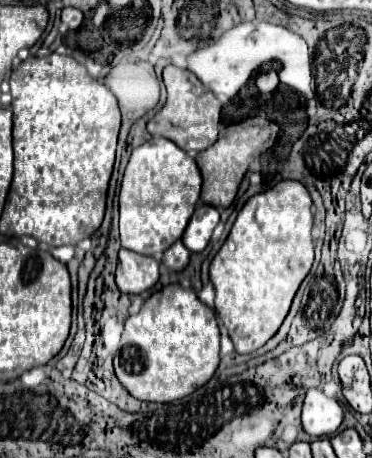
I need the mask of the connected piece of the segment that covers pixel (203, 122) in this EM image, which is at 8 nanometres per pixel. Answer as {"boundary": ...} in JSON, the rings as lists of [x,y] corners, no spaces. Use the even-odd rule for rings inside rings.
{"boundary":[[[167,65],[163,69],[163,81],[167,87],[167,103],[163,109],[147,123],[151,135],[167,137],[187,153],[199,153],[217,141],[217,125],[221,119],[221,101],[209,93],[203,83],[189,71],[177,65]]]}

